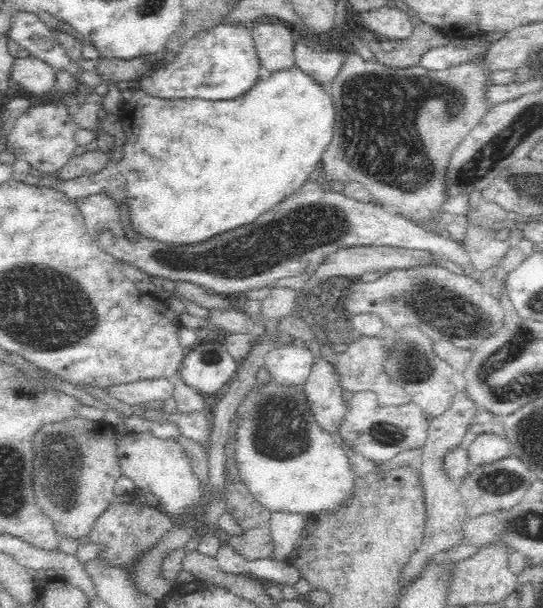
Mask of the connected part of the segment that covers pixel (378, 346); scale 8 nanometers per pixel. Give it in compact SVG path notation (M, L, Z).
M354 337L350 341L350 347L348 351L344 353L334 353L334 349L328 345L322 345L322 359L330 361L336 365L336 371L338 371L338 377L340 377L340 383L342 383L342 389L344 391L350 391L350 393L356 393L356 391L374 391L378 393L378 399L380 399L380 405L384 407L400 407L400 405L408 405L410 399L404 395L404 391L390 381L390 377L384 373L384 359L386 359L386 345L380 337L372 339L372 337Z

